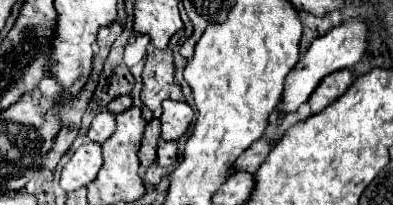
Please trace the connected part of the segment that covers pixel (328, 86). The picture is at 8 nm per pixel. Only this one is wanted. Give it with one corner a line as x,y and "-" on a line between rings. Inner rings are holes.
348,68
336,70
332,72
332,76
326,76
318,84
316,92
312,92
312,100
308,100
308,104
312,106
312,112
316,114
316,112
322,112
326,106
330,106
336,98
340,98
346,92
352,80
354,80
354,74

